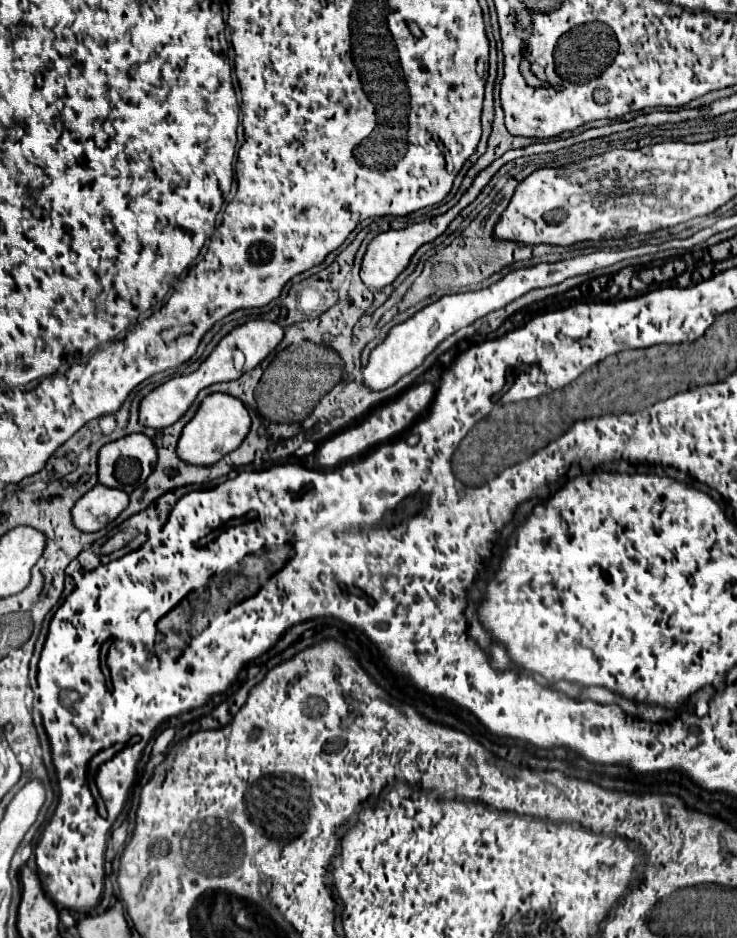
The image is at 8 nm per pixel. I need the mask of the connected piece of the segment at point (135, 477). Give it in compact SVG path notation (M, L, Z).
M129 434L115 442L105 444L99 450L99 482L111 488L133 492L139 484L147 480L157 464L157 446L145 434Z

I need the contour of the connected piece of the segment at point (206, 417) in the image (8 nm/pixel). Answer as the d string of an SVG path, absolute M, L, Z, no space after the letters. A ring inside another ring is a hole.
M223 392L209 394L201 402L193 420L183 428L183 434L181 434L179 446L177 446L179 458L183 458L185 462L191 462L191 464L197 464L197 466L211 466L217 460L221 460L225 454L239 448L241 442L245 440L245 436L249 434L249 428L251 428L251 416L249 416L249 410L243 400L239 400L231 394L223 394Z

